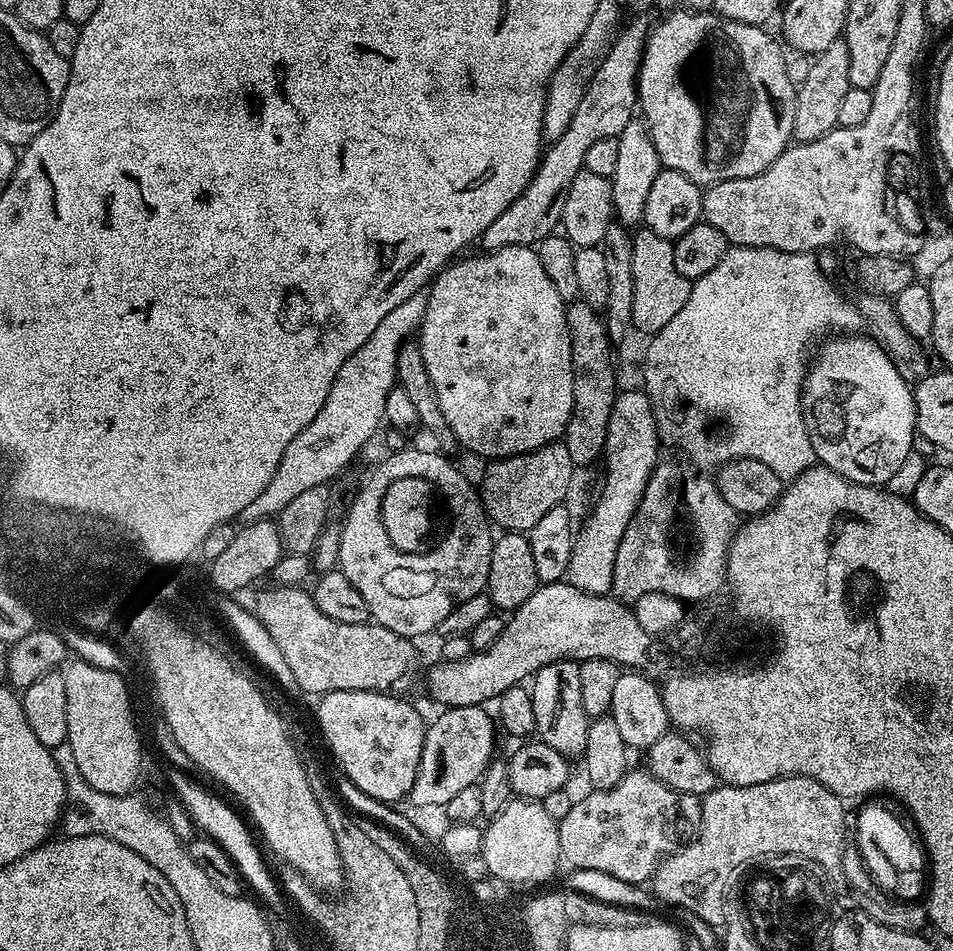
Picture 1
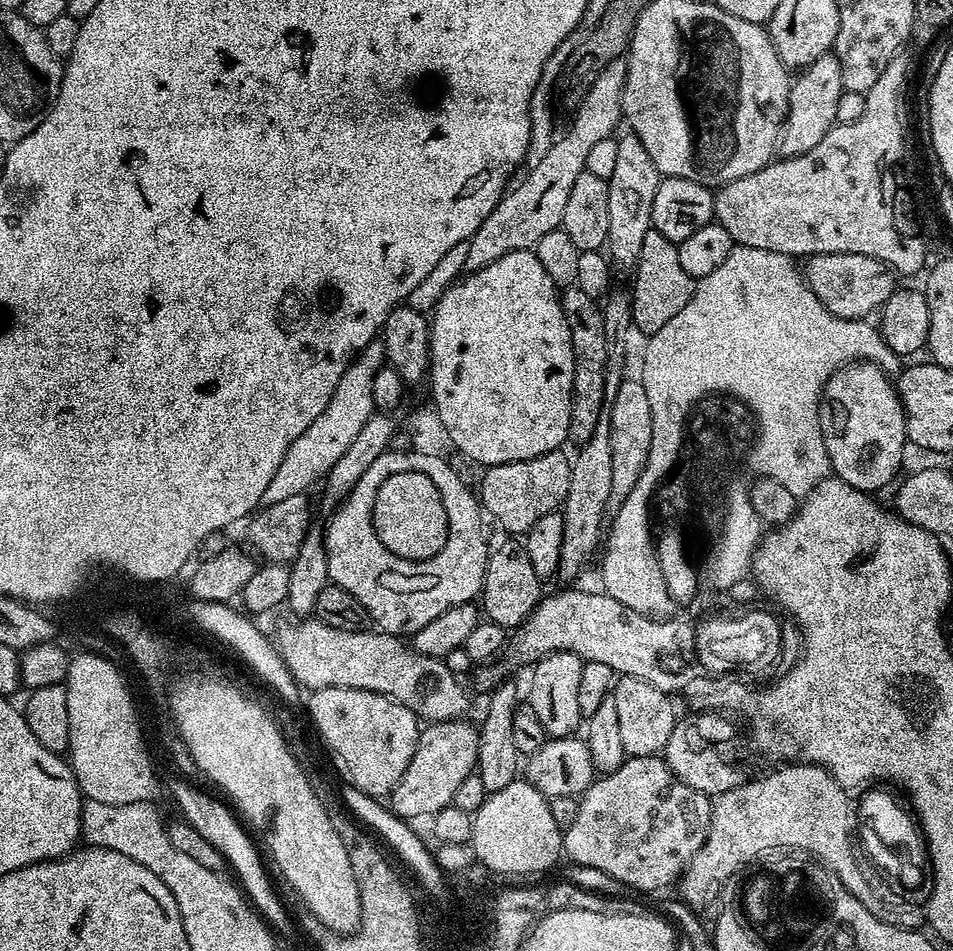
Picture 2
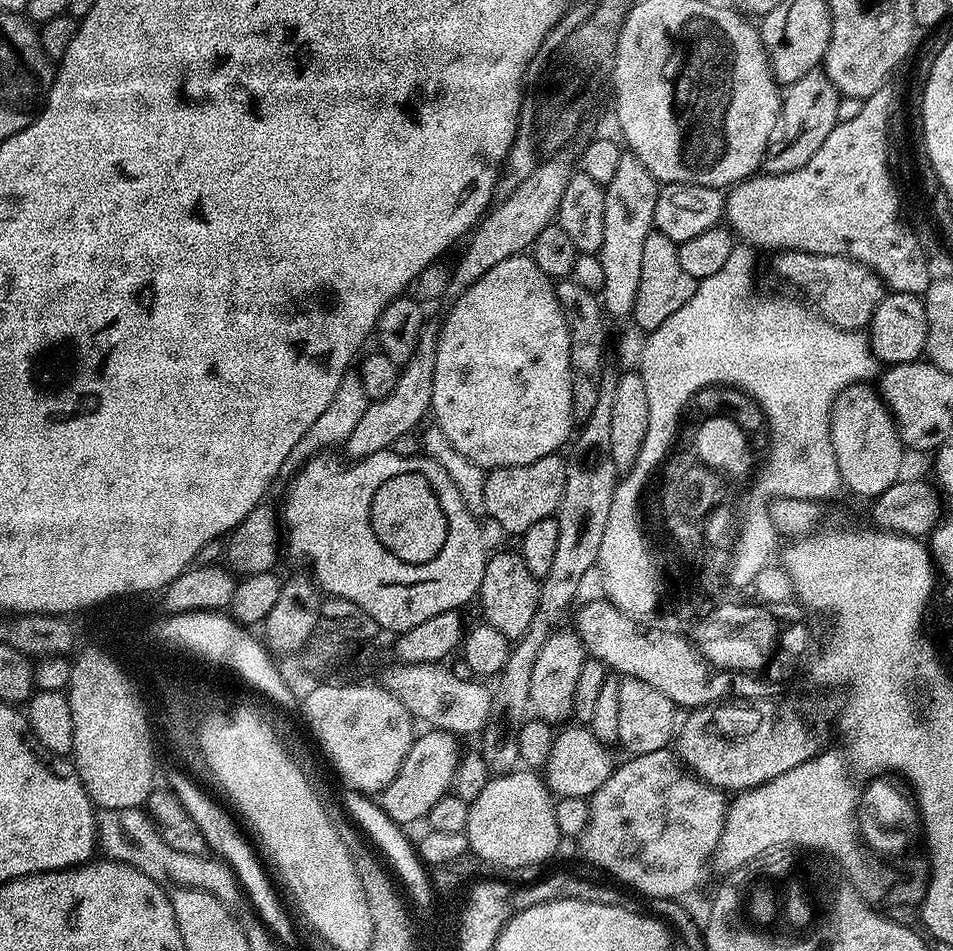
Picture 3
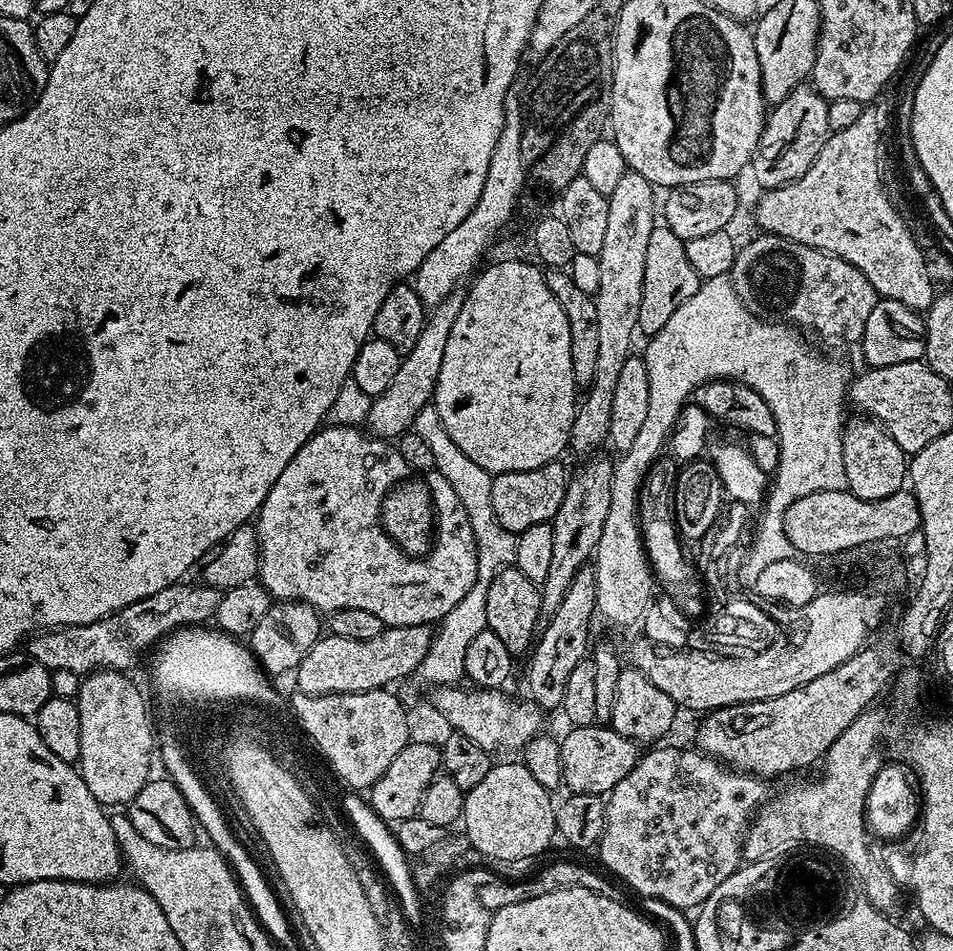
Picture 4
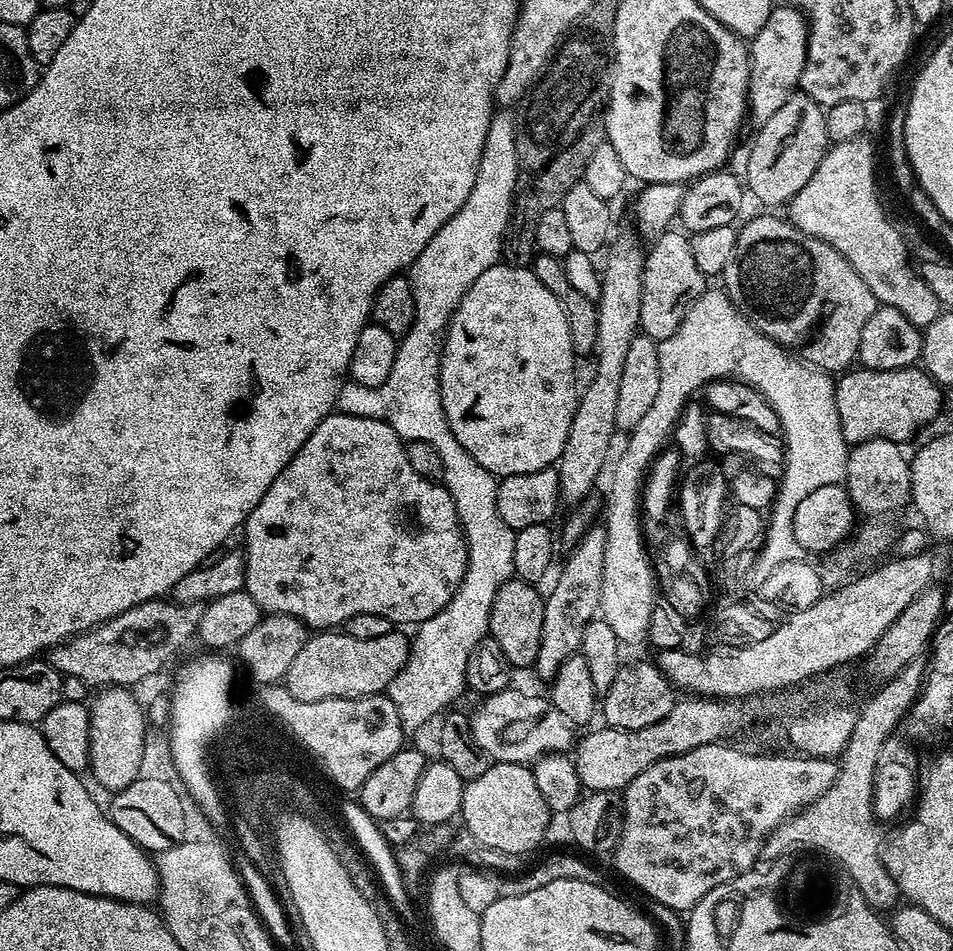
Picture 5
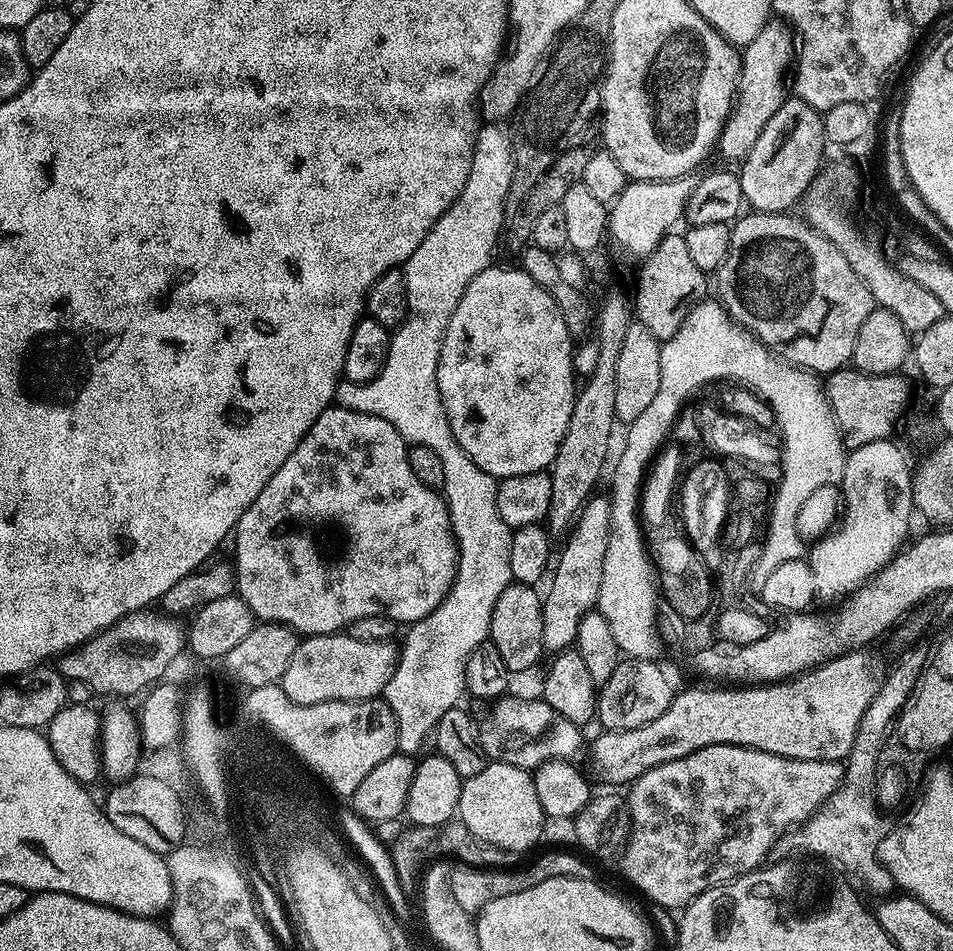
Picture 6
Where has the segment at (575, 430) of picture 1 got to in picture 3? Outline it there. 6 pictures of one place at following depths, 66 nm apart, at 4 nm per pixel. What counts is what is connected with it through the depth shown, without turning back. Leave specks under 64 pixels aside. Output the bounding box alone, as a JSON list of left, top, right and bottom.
[555,278,608,421]

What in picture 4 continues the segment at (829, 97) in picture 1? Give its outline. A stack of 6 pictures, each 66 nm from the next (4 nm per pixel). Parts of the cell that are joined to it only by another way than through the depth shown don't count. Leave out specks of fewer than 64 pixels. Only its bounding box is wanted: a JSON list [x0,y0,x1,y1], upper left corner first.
[750,86,829,189]

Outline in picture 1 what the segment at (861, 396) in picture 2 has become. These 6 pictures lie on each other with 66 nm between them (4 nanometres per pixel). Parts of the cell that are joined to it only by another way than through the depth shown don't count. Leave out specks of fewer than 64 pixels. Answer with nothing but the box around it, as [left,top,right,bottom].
[802,334,918,486]

